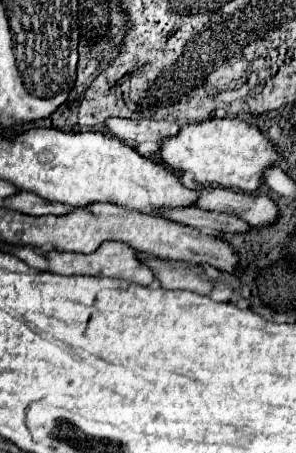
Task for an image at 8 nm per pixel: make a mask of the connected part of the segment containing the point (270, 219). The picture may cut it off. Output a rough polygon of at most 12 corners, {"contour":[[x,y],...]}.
{"contour":[[203,188],[197,206],[273,226],[279,208],[267,194]]}

